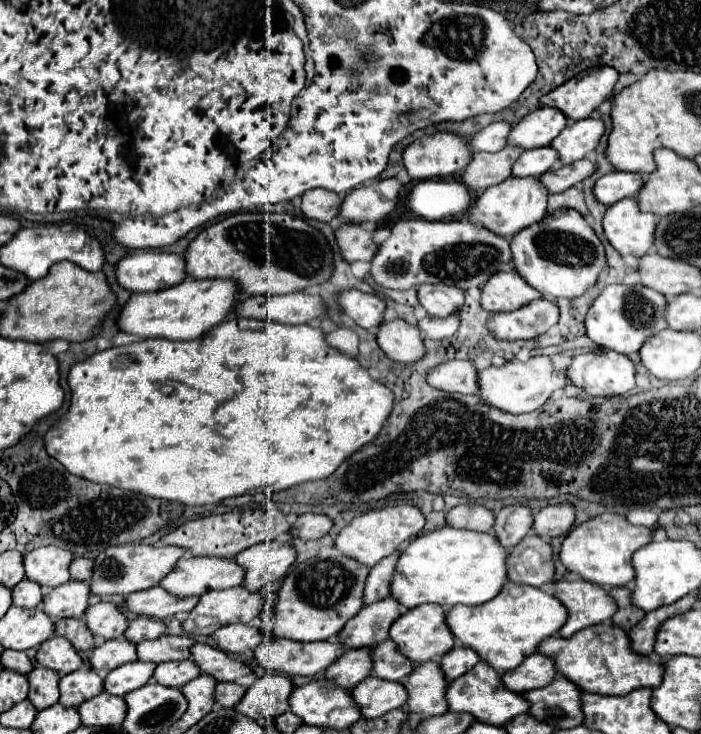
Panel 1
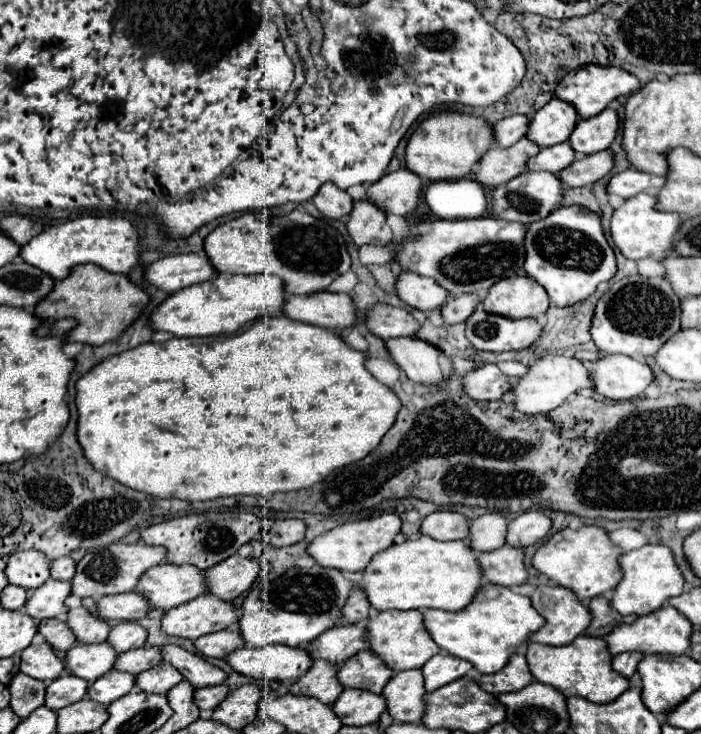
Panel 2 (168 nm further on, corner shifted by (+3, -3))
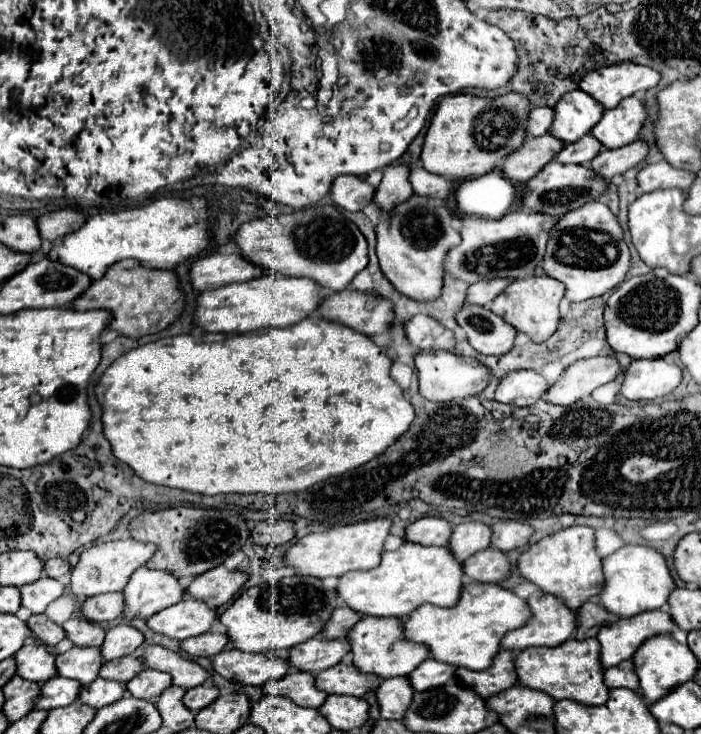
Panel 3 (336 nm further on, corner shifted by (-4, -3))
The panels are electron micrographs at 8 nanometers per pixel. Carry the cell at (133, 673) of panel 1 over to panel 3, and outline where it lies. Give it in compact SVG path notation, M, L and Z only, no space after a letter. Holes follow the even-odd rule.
M95 679L93 683L85 685L79 693L79 699L85 705L91 705L95 709L101 709L109 703L119 701L125 695L125 685L119 681L109 681L109 679Z

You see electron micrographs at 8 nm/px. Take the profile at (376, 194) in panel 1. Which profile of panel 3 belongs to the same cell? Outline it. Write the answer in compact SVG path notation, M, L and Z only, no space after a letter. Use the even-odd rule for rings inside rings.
M421 165L411 167L409 183L413 187L413 195L435 197L435 199L447 199L447 195L451 193L451 185L453 185L449 179L433 175L425 171Z

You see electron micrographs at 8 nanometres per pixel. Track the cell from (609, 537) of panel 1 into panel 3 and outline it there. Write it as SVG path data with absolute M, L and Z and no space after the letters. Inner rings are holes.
M573 525L559 533L543 537L519 557L517 565L525 579L535 583L541 591L563 597L565 605L573 611L577 611L591 597L597 597L605 585L603 559L595 549L595 531L591 527Z

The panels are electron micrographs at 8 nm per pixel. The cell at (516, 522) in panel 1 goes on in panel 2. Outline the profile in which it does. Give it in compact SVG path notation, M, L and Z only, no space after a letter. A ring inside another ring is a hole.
M486 513L476 517L470 523L470 535L468 535L470 549L482 553L502 547L506 543L506 527L508 519L500 513Z

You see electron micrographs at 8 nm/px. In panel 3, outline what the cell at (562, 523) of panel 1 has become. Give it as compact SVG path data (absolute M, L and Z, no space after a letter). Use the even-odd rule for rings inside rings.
M497 521L491 527L493 527L491 547L501 551L513 551L525 547L531 535L535 533L535 529L529 523L521 523L521 521Z

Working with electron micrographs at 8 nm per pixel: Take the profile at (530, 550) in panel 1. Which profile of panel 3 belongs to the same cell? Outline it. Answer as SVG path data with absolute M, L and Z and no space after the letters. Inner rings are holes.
M483 549L463 561L463 571L467 569L467 577L481 583L501 583L511 577L511 561L507 553L499 549Z

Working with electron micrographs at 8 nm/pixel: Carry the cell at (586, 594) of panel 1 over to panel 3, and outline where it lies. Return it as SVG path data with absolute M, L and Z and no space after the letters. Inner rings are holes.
M537 589L527 599L527 605L531 607L531 613L533 613L531 621L525 627L507 633L507 637L503 637L503 641L501 641L501 647L503 649L523 651L527 647L535 647L535 645L541 645L541 647L557 647L557 645L561 645L563 641L567 641L577 631L577 613L571 611L563 601L559 601L557 595L543 593L543 591Z

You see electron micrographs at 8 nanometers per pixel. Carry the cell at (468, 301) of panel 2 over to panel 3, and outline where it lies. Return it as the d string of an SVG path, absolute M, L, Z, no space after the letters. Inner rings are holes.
M479 281L479 285L471 285L465 297L465 305L489 305L503 289L509 285L509 281Z

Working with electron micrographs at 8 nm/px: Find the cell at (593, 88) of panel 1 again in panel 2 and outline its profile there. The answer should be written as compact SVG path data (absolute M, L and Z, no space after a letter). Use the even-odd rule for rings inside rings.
M586 65L586 67L580 67L576 71L570 71L556 87L556 97L562 99L562 101L568 101L576 107L576 111L580 113L582 119L588 119L588 117L594 117L598 115L610 101L614 101L616 97L622 97L622 95L630 95L630 93L636 93L640 89L640 81L636 75L620 69L620 67L614 67L614 65L606 65L606 67L600 67L600 65Z

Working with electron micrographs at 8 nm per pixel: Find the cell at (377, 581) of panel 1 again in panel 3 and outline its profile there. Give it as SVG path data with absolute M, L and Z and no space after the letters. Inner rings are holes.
M339 607L335 609L335 613L331 615L331 621L327 623L327 629L325 629L325 637L327 639L339 639L339 637L345 637L351 627L355 627L355 623L361 619L359 613L351 611L349 607Z

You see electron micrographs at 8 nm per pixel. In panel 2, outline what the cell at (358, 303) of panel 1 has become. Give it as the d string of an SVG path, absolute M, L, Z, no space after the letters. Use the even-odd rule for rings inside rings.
M374 305L368 313L366 325L376 337L384 341L398 337L414 337L422 327L422 323L412 313L392 305Z

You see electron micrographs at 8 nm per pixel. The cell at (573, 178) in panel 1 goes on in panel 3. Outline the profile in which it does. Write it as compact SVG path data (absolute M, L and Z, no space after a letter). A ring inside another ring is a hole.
M633 141L627 147L619 147L619 149L609 149L609 151L601 151L593 161L591 161L591 169L597 177L603 179L611 179L615 175L621 175L633 167L637 167L647 155L647 145L643 141Z

